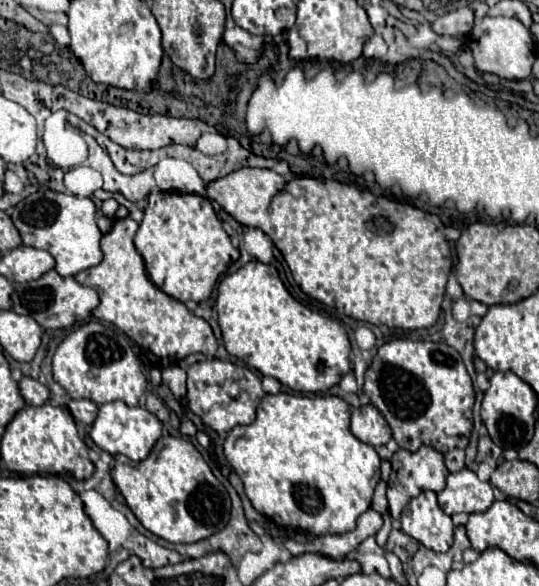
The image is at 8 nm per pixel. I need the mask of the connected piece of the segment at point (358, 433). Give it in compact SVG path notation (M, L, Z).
M372 404L352 410L350 430L358 440L372 444L372 446L388 444L392 438L392 430L390 430L388 422L380 414L380 410L376 410L376 406L372 406Z

